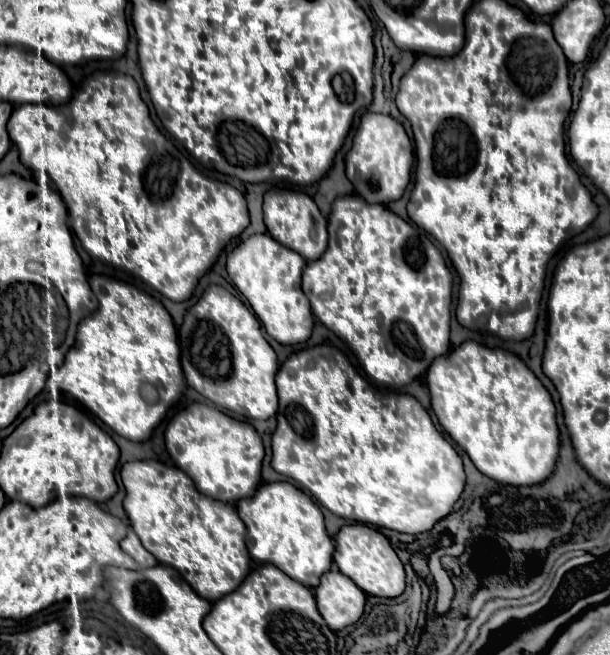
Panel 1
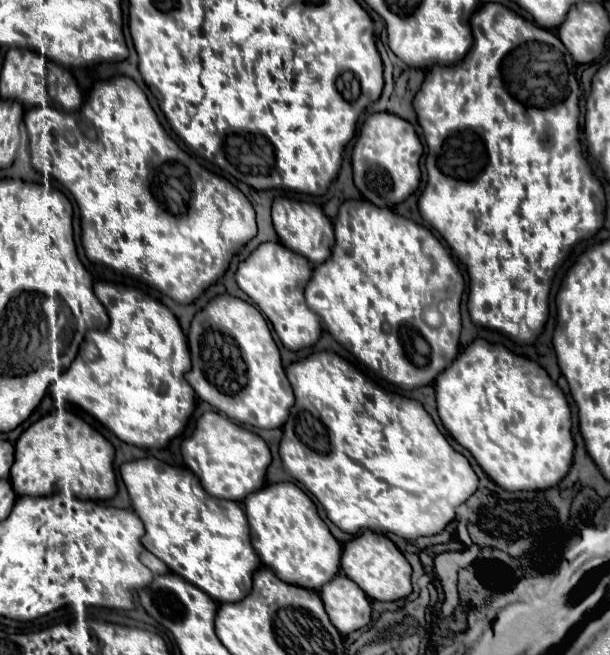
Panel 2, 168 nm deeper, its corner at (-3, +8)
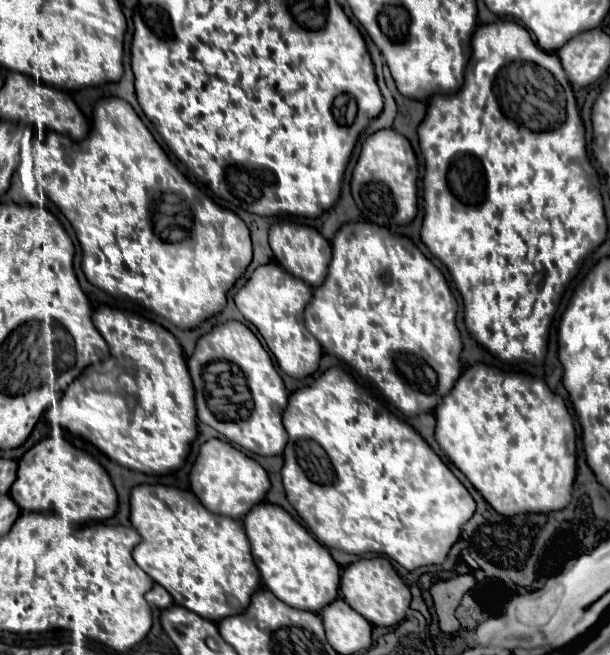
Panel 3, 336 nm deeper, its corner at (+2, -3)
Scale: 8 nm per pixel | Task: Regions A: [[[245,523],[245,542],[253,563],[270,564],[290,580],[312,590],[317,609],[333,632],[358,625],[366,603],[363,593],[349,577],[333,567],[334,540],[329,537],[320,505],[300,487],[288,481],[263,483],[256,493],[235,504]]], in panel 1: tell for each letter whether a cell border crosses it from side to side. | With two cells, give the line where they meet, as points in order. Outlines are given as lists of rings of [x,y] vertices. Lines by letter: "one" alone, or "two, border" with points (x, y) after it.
A: two, border (333, 567), (320, 578), (319, 583), (313, 590)

